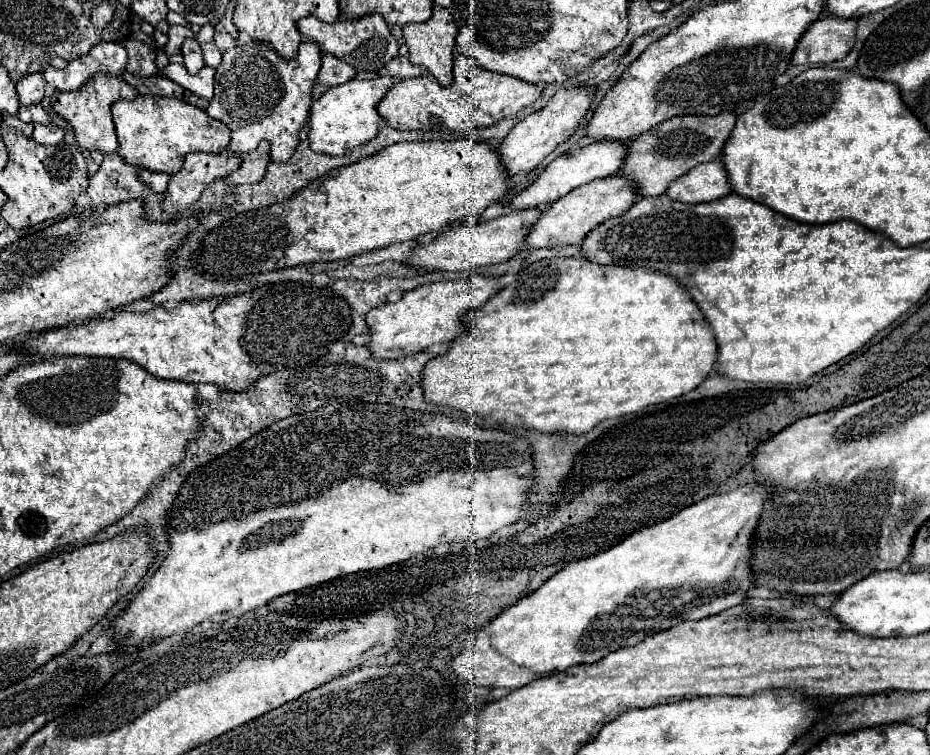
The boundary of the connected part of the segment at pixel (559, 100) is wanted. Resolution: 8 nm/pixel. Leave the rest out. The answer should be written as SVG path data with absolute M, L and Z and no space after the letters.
M577 86L571 90L559 90L547 102L545 108L529 114L525 120L517 122L509 130L509 134L503 138L503 142L497 146L497 154L501 158L505 172L509 176L517 176L517 174L523 174L523 172L527 174L527 172L535 170L541 164L541 160L555 150L557 144L561 144L575 132L581 118L587 114L587 110L591 106L591 98L593 98L593 92L585 90L583 86Z

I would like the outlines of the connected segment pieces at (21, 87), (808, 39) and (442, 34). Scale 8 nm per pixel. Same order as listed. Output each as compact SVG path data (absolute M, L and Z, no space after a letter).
M41 72L29 74L23 80L17 82L17 94L19 94L19 102L21 106L31 106L31 104L39 104L43 100L45 94L45 78Z
M821 18L799 38L791 64L827 64L849 54L855 42L855 20Z
M439 6L433 8L433 16L427 22L403 26L403 38L409 46L409 60L417 66L427 68L435 76L439 86L449 86L453 82L453 44L455 44L455 36L457 36L457 24L455 24L453 16L445 8L439 8Z

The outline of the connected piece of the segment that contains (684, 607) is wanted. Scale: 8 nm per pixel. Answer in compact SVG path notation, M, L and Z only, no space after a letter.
M757 484L713 494L663 522L635 530L601 554L567 564L539 590L501 610L481 630L463 636L459 652L447 662L451 672L483 688L515 690L569 666L597 662L617 648L639 644L649 634L667 630L683 620L701 620L741 604L753 586L747 554L751 554L751 534L755 532L763 498L767 498L767 490Z

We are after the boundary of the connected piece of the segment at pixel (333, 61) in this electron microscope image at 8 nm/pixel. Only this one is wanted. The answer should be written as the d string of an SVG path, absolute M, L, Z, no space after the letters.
M323 54L321 60L323 60L323 64L321 64L321 72L313 86L313 100L317 100L321 94L325 94L331 86L353 80L357 74L355 68L351 68L347 62L335 58L333 54Z

